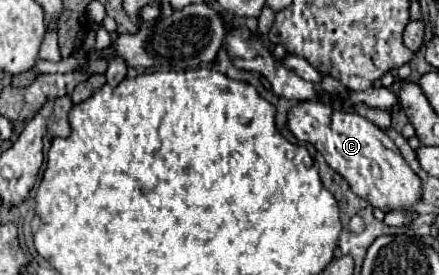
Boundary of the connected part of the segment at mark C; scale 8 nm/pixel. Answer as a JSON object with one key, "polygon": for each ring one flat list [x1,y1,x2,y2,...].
{"polygon":[[299,101,289,109,287,127,299,141,313,143,329,167,351,185,353,193,367,199,373,207,383,211,411,211,421,199,419,177,403,161,387,133,369,123,365,117,337,111,323,101]]}

